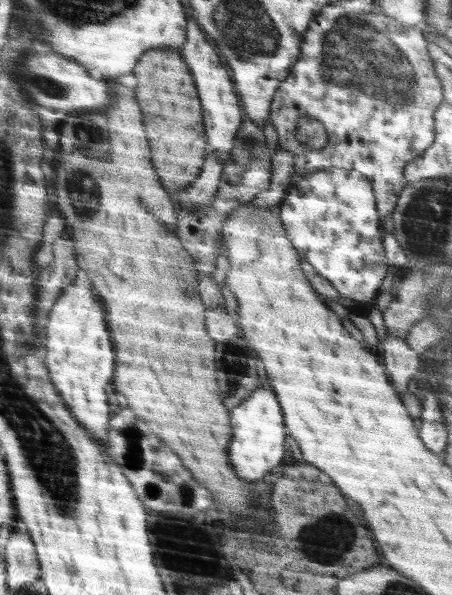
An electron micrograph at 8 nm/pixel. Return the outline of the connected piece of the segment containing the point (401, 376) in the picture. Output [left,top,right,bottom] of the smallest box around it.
[364,307,422,392]

